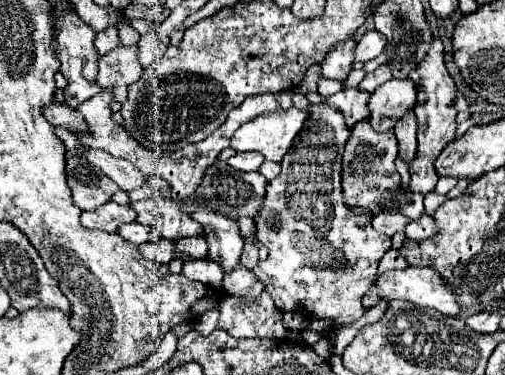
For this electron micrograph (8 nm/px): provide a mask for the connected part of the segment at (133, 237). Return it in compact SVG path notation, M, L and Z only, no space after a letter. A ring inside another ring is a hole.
M128 222L128 224L122 224L118 228L118 234L132 242L132 244L142 244L142 242L152 242L152 240L158 240L158 230L154 228L148 228L148 226L142 226L138 222Z

